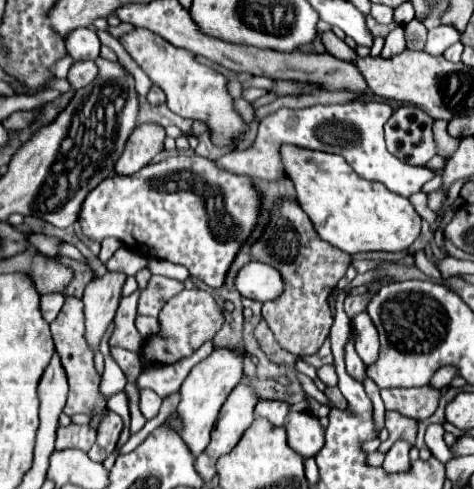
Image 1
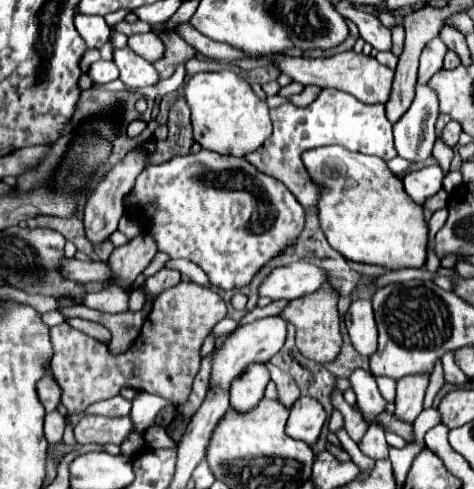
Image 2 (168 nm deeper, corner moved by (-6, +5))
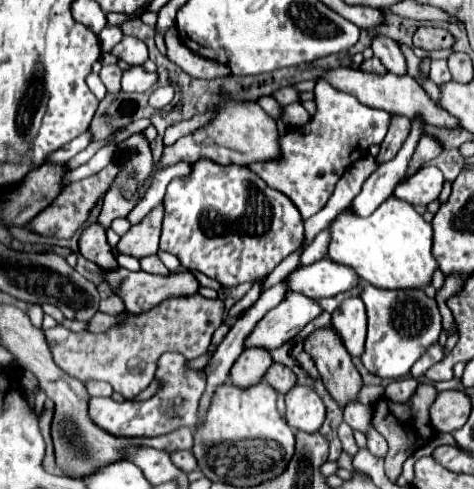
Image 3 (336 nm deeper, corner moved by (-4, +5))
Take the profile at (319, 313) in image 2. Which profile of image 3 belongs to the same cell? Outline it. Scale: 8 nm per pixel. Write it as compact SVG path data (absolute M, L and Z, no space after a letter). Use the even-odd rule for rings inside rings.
M319 329L305 341L305 351L315 359L319 375L329 389L329 395L345 409L357 401L357 393L363 385L361 373L353 365L351 355L339 341L333 329Z

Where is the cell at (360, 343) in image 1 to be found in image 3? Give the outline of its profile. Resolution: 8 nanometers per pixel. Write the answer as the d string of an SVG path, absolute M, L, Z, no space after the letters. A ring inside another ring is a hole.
M359 297L345 299L331 313L331 327L335 329L345 349L353 357L359 357L363 353L365 333L367 333L367 315L365 315L365 305Z

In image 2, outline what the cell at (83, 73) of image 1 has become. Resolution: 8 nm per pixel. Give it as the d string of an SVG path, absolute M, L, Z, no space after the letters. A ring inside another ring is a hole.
M103 59L95 61L87 73L89 73L89 77L95 85L105 85L105 83L119 77L119 71L117 71L115 63L113 61L103 61Z

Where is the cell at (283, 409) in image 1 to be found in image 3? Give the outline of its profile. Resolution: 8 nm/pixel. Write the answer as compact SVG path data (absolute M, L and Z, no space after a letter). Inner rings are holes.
M273 363L273 365L267 369L267 373L265 373L263 379L265 379L273 389L277 389L279 393L287 393L287 391L297 383L295 373L293 373L289 367L281 365L281 363Z

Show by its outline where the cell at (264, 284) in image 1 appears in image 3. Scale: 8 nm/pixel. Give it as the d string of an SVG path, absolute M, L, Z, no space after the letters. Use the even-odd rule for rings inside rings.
M325 257L309 267L299 267L289 275L289 289L301 291L313 299L335 297L339 293L351 291L361 283L361 277L349 265L335 263Z

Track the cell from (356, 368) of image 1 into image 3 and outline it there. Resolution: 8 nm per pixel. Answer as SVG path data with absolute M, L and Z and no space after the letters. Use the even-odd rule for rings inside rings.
M371 427L369 429L369 435L367 435L367 449L375 455L375 457L385 457L385 453L387 453L387 441Z

